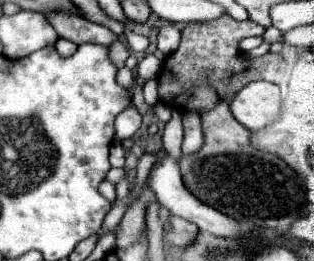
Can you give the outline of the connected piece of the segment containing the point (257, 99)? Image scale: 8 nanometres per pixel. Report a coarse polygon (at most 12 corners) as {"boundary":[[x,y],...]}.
{"boundary":[[253,81],[231,101],[249,131],[271,125],[281,111],[275,83]]}

